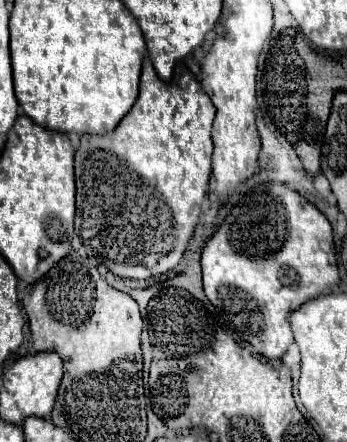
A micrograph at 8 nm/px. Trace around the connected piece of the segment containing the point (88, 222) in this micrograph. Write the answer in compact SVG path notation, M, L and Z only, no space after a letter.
M145 59L139 97L115 131L103 137L81 137L81 147L75 153L75 225L81 225L81 243L89 251L97 251L93 253L97 263L103 263L113 275L123 279L151 279L173 271L181 263L187 243L193 237L195 225L201 217L201 203L211 177L213 119L215 107L193 75L185 89L183 85L163 83L157 77L151 61Z

